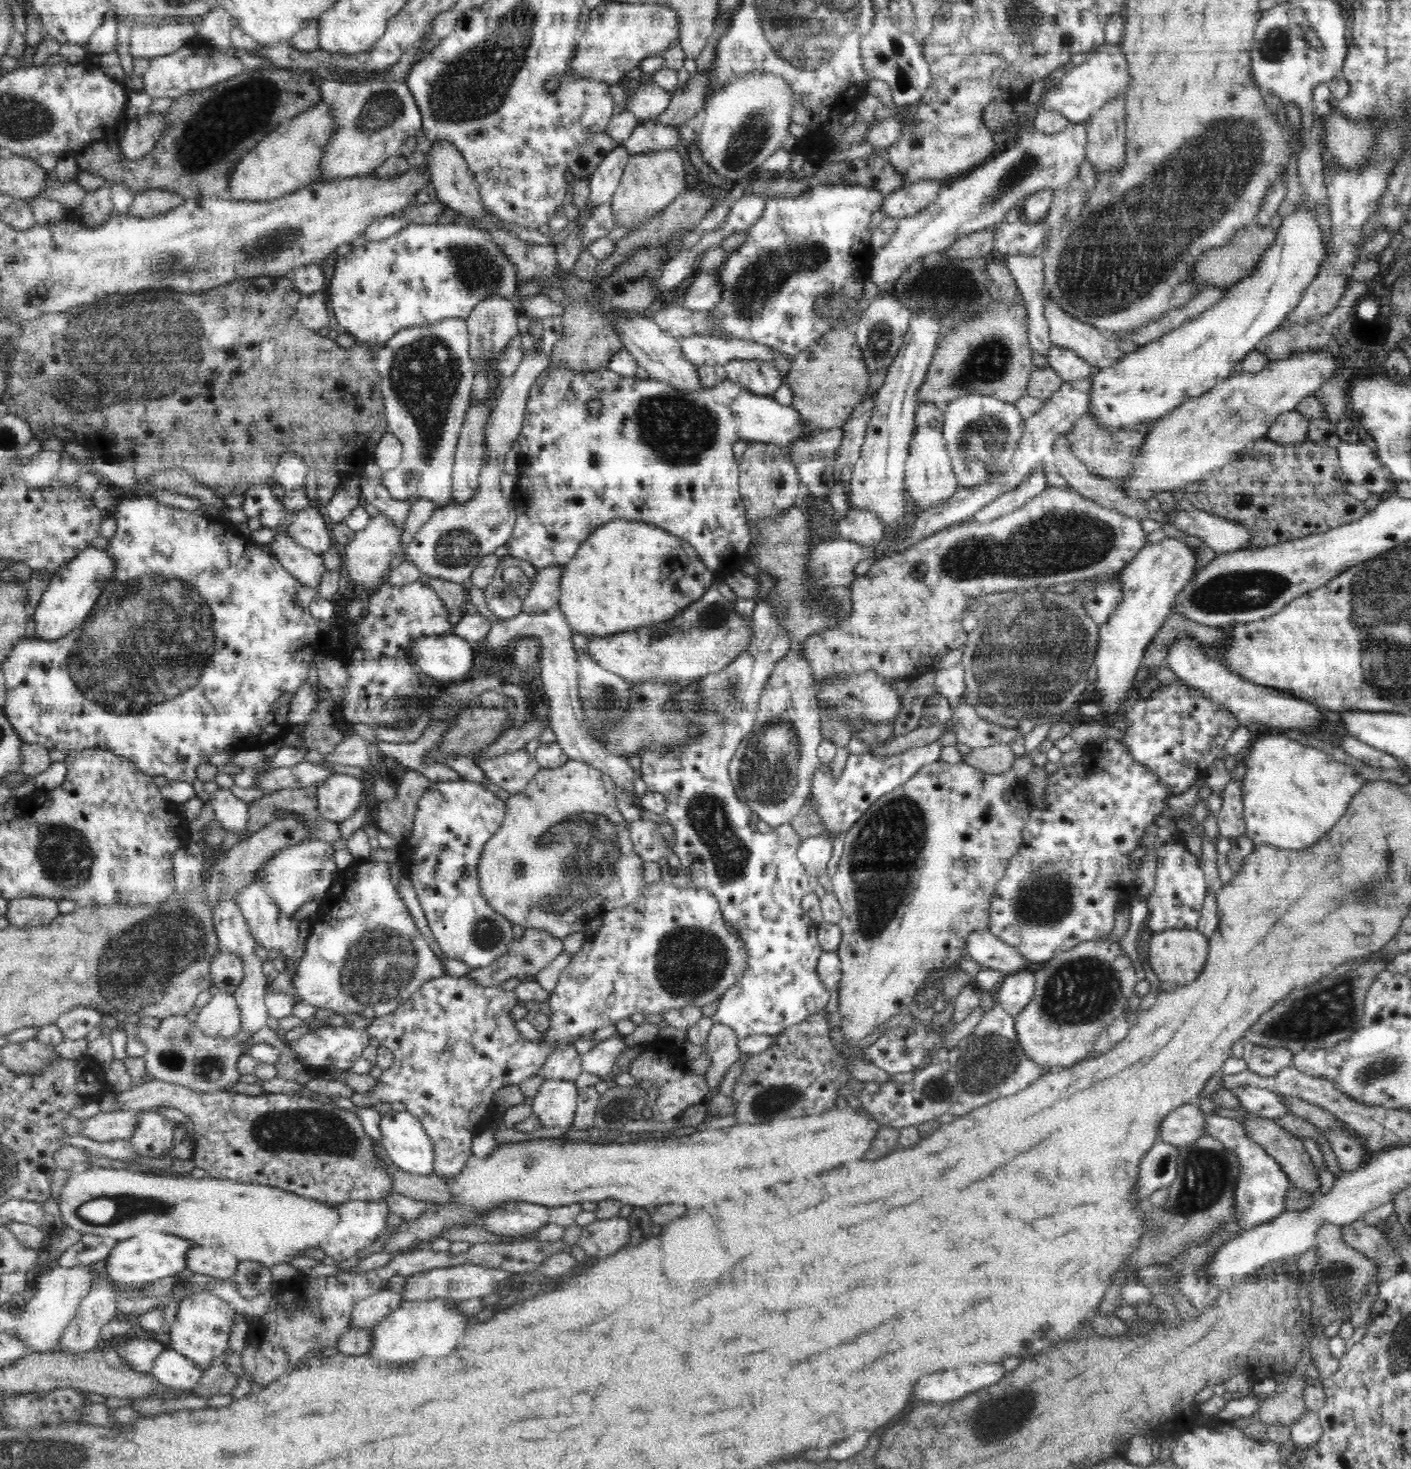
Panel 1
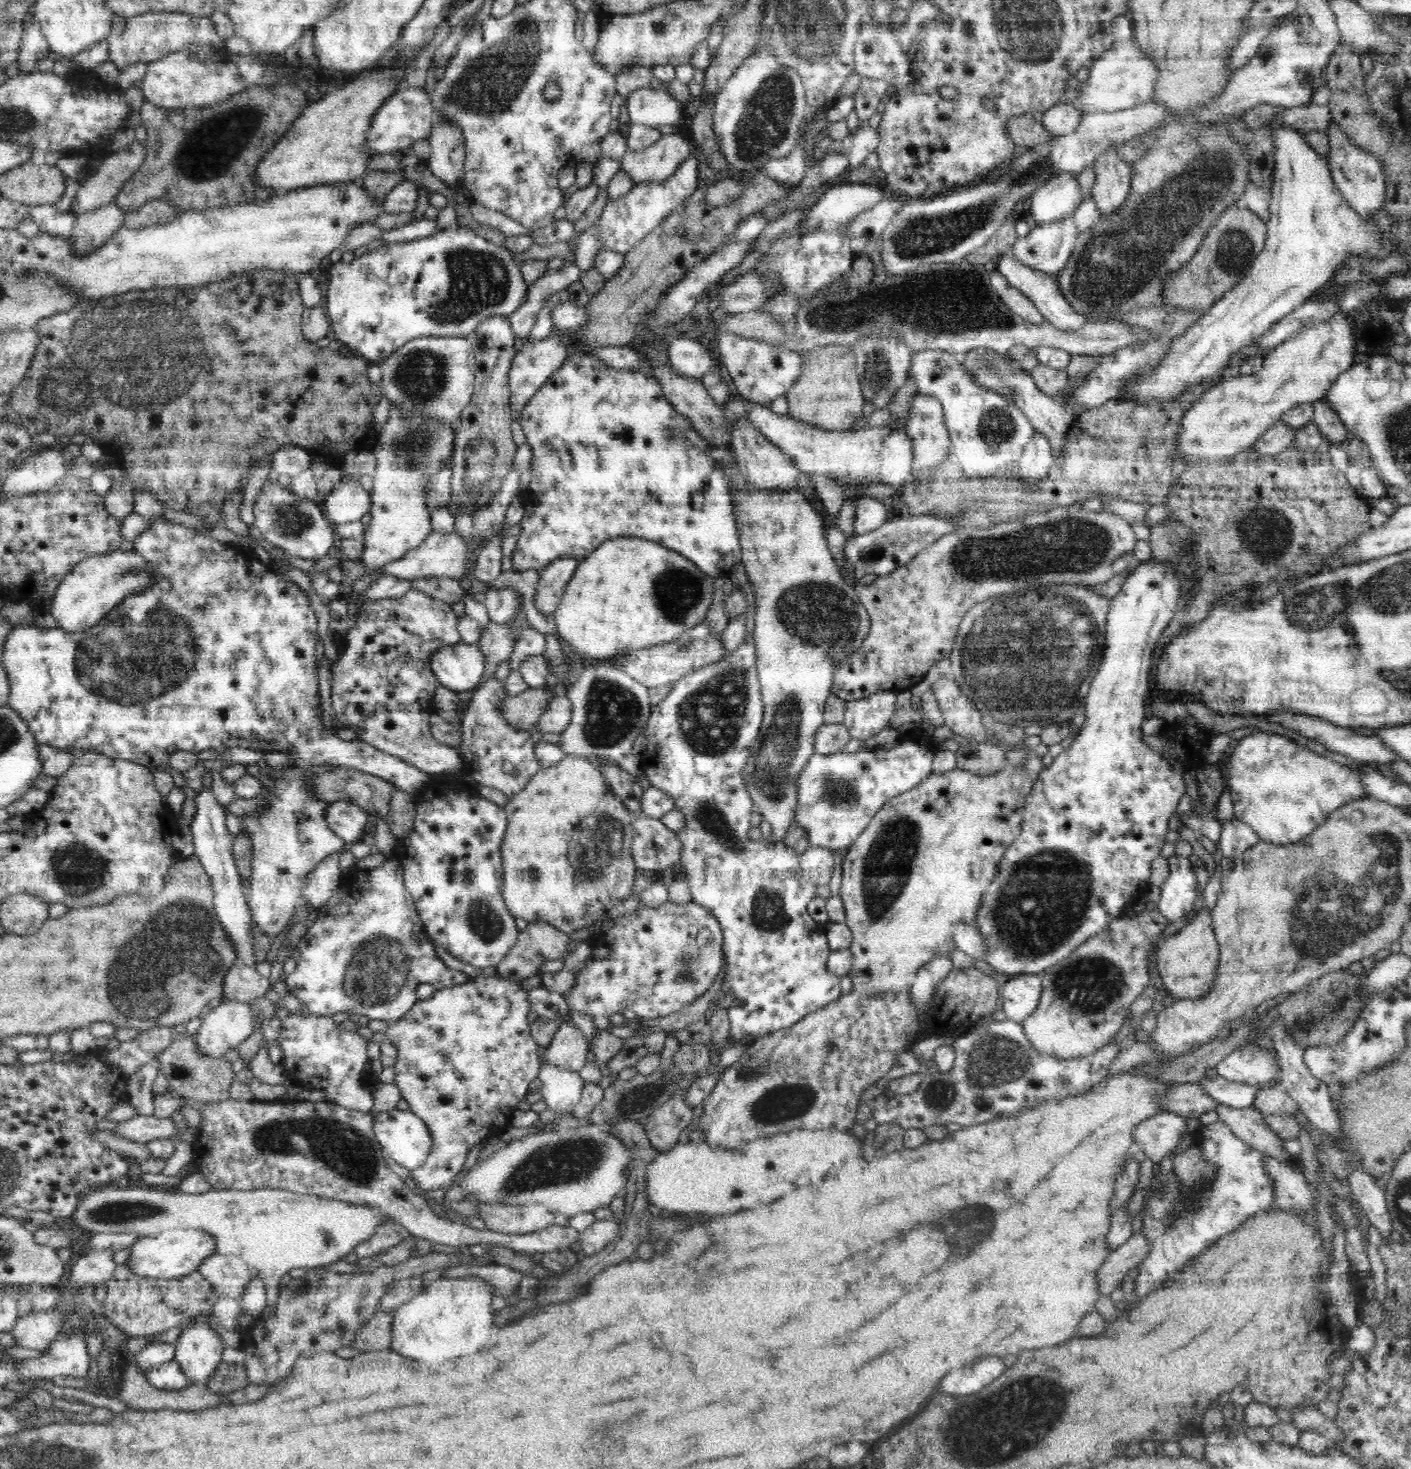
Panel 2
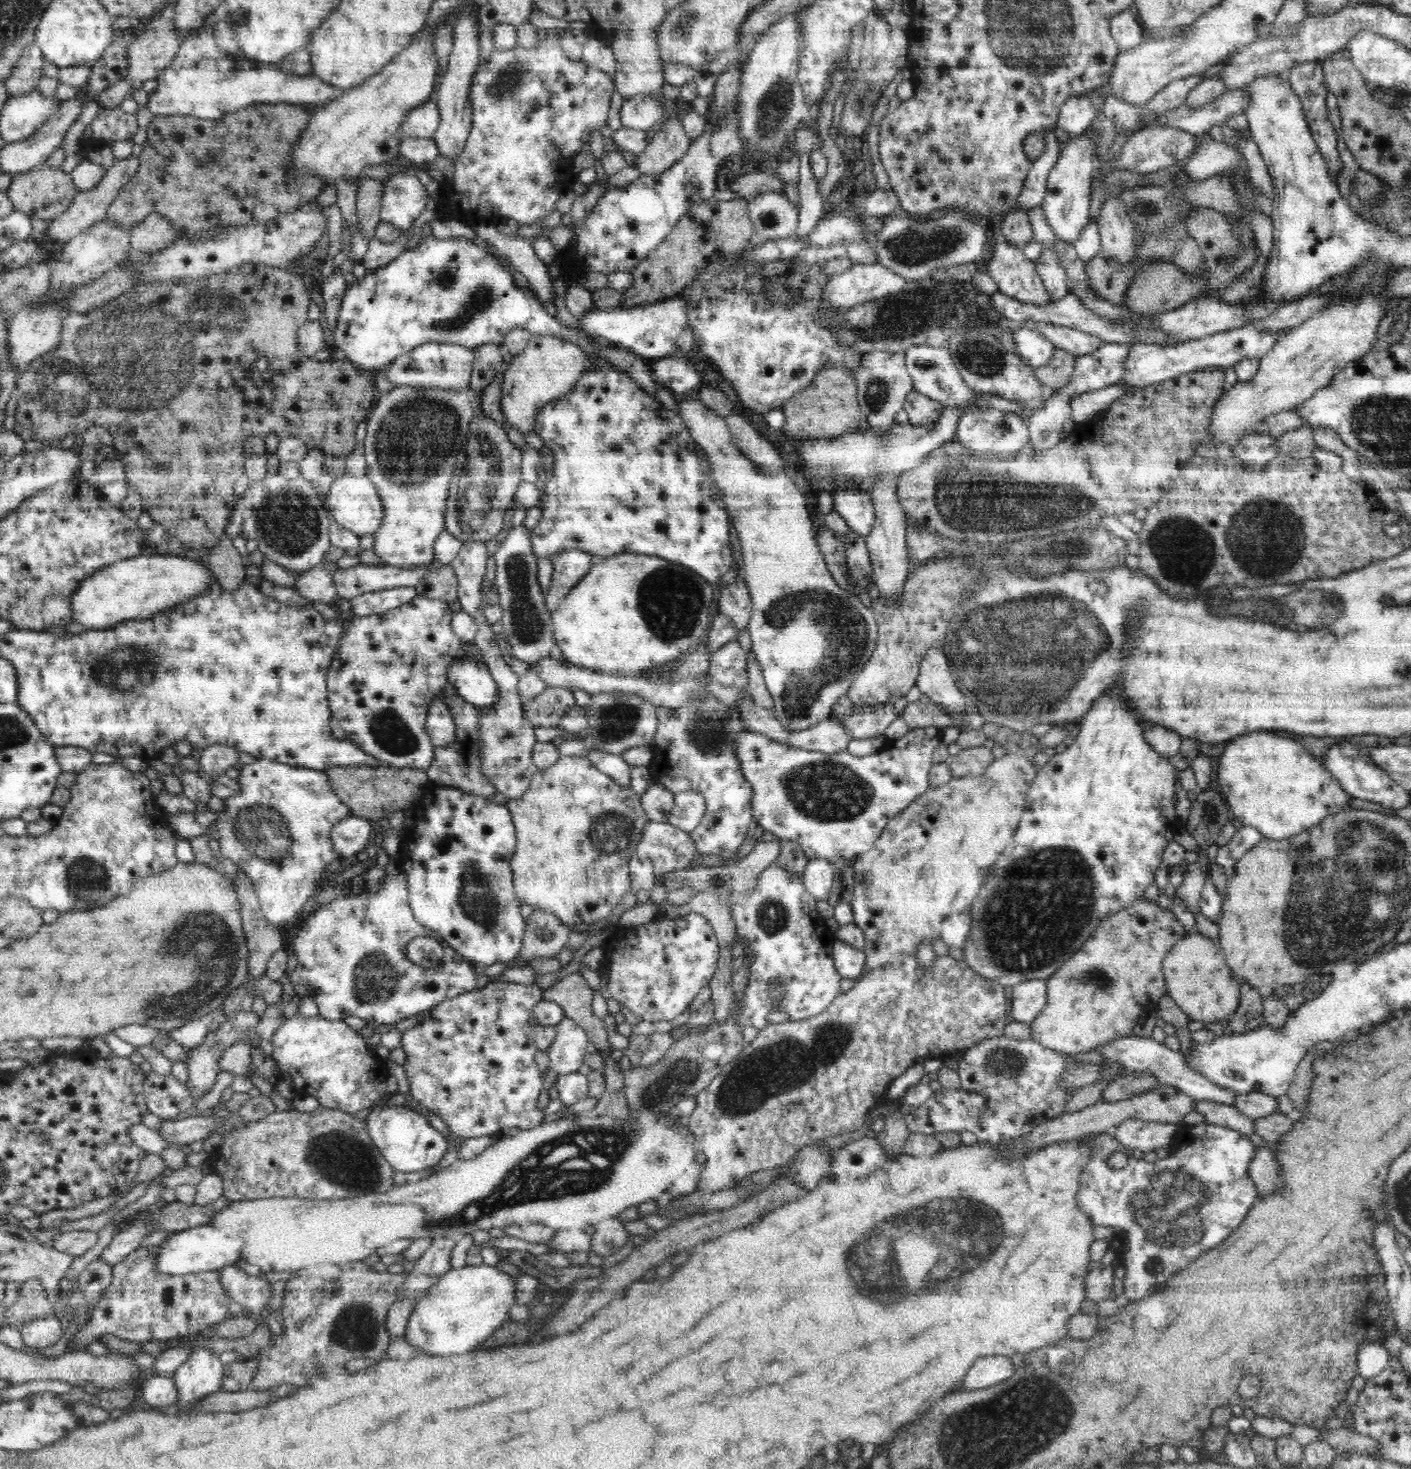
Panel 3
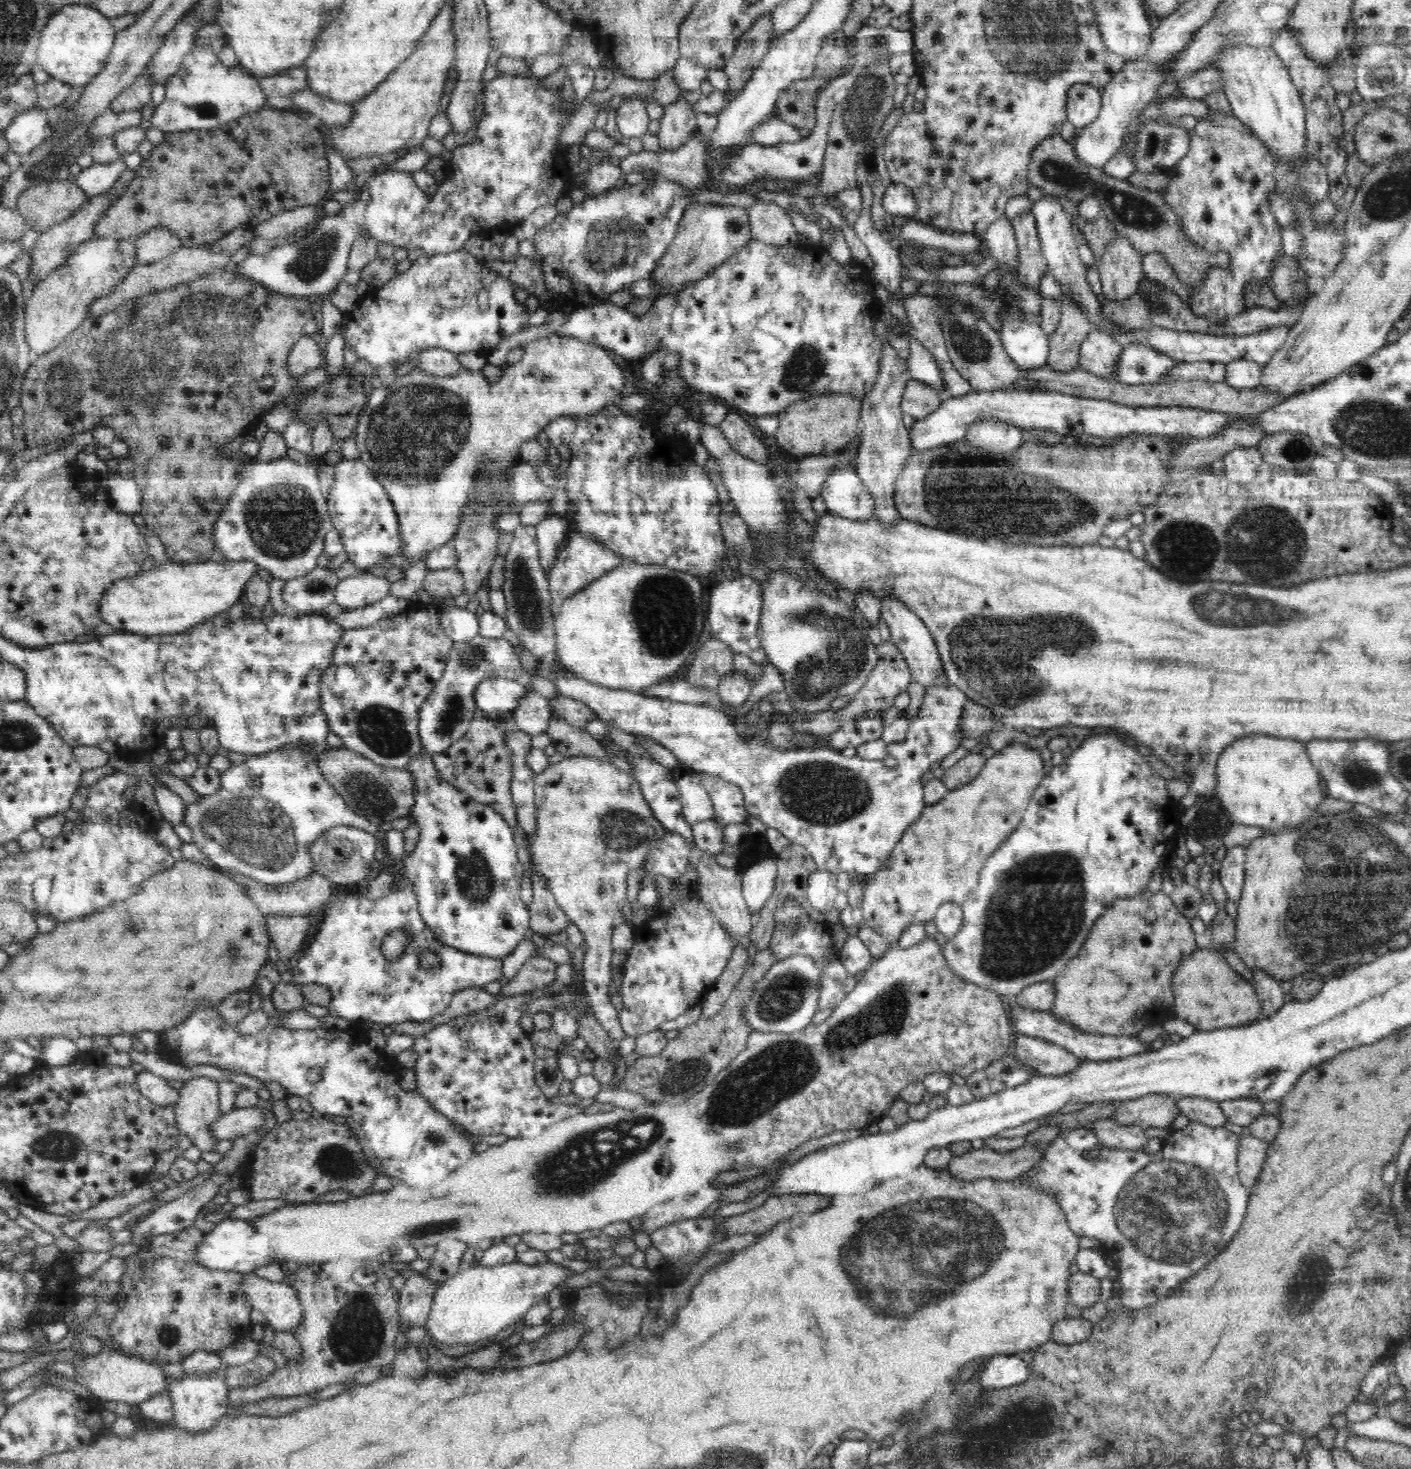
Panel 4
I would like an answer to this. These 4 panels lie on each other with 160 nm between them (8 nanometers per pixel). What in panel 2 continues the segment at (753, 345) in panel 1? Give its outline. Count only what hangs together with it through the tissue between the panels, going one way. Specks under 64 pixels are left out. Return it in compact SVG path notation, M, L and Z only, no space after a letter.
M687 335L672 339L667 348L668 363L682 376L700 379L712 370L712 353L702 341Z

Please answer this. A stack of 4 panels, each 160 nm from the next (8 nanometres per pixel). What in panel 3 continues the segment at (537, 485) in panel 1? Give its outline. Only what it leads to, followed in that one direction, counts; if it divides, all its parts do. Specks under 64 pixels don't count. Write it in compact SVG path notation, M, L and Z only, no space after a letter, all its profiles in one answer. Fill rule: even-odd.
M614 366L594 367L584 371L574 383L568 396L560 396L545 404L535 416L534 433L538 435L544 447L552 451L554 464L552 476L544 478L544 491L540 496L542 518L531 530L531 547L536 558L550 558L564 550L581 550L604 559L620 553L636 553L654 555L666 560L680 563L700 574L710 584L719 582L732 565L732 548L730 543L729 515L723 505L723 497L718 489L714 476L711 474L711 465L702 456L696 454L697 445L687 433L683 420L678 413L669 410L663 403L646 393L628 373L616 369ZM948 408L942 410L940 418L931 426L914 426L913 424L894 423L884 434L874 429L866 432L860 430L844 434L840 438L802 439L796 442L798 457L810 476L816 476L818 482L824 485L834 485L832 480L838 480L840 485L868 486L872 479L881 475L900 477L904 472L917 468L936 448L944 442L956 438L956 429L963 413L963 408Z

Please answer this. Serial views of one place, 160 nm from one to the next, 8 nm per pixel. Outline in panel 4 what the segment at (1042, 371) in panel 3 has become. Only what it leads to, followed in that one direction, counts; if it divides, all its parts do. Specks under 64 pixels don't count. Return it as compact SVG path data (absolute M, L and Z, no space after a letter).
M1069 294L1061 296L1062 312L1056 330L1049 336L1047 366L1056 372L1070 372L1079 368L1081 340L1096 330L1086 313L1073 303Z

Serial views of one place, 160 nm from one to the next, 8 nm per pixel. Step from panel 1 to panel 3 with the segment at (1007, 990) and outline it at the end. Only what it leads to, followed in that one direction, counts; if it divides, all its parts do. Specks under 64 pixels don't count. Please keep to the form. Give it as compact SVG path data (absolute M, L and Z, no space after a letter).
M1026 980L1012 987L1008 1017L1014 1021L1031 1023L1045 1007L1048 995L1046 980Z

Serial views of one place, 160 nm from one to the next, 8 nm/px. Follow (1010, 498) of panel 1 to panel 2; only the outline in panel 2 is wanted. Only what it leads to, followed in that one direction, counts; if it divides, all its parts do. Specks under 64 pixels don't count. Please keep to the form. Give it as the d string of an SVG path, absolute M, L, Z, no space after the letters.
M1036 434L1028 442L1028 446L1020 458L1020 473L1022 473L1022 479L1024 478L1022 483L1034 484L1040 478L1046 479L1054 464L1056 464L1056 460L1052 455L1049 440L1042 434Z

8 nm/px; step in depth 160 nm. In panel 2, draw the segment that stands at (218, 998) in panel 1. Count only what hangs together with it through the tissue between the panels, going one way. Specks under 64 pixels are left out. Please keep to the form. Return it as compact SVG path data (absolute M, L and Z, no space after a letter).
M230 1001L214 1003L201 1017L196 1032L199 1050L211 1058L220 1058L244 1042L254 1030L251 1005Z

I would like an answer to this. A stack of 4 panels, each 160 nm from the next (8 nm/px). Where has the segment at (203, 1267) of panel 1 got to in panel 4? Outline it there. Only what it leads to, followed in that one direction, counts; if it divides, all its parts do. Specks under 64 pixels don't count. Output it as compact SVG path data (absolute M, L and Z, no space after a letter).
M245 1273L239 1282L245 1299L266 1316L275 1331L294 1332L303 1319L303 1310L296 1290L286 1282L272 1282L252 1273Z

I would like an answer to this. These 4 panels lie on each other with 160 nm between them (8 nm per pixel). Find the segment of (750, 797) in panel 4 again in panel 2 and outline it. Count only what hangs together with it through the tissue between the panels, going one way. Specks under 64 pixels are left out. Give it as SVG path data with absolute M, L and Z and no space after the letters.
M906 737L890 750L853 753L842 750L829 755L815 752L796 778L798 806L792 822L804 827L810 846L844 852L889 798L912 790L932 773L934 751Z

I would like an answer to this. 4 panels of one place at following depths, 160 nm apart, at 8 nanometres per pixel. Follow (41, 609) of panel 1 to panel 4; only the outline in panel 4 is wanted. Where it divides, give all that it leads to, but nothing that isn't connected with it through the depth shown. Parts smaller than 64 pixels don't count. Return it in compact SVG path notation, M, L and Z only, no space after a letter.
M170 560L154 565L148 572L140 572L132 578L122 578L112 584L99 600L98 612L103 622L114 626L117 631L143 635L176 634L207 621L218 613L228 611L230 606L244 596L248 582L257 576L258 564L250 560L223 562L176 563Z

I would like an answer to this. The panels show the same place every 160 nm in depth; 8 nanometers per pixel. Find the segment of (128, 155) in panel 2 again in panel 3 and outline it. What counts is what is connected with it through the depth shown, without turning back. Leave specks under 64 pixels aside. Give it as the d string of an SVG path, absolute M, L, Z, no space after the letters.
M133 155L122 160L116 159L114 164L106 169L104 176L94 188L76 193L71 205L62 214L53 219L48 228L46 228L45 234L51 236L56 242L62 243L62 246L64 246L72 238L78 236L78 234L82 234L82 232L95 222L105 220L107 208L112 204L118 194L120 194L125 184L136 174L139 166L139 157Z

